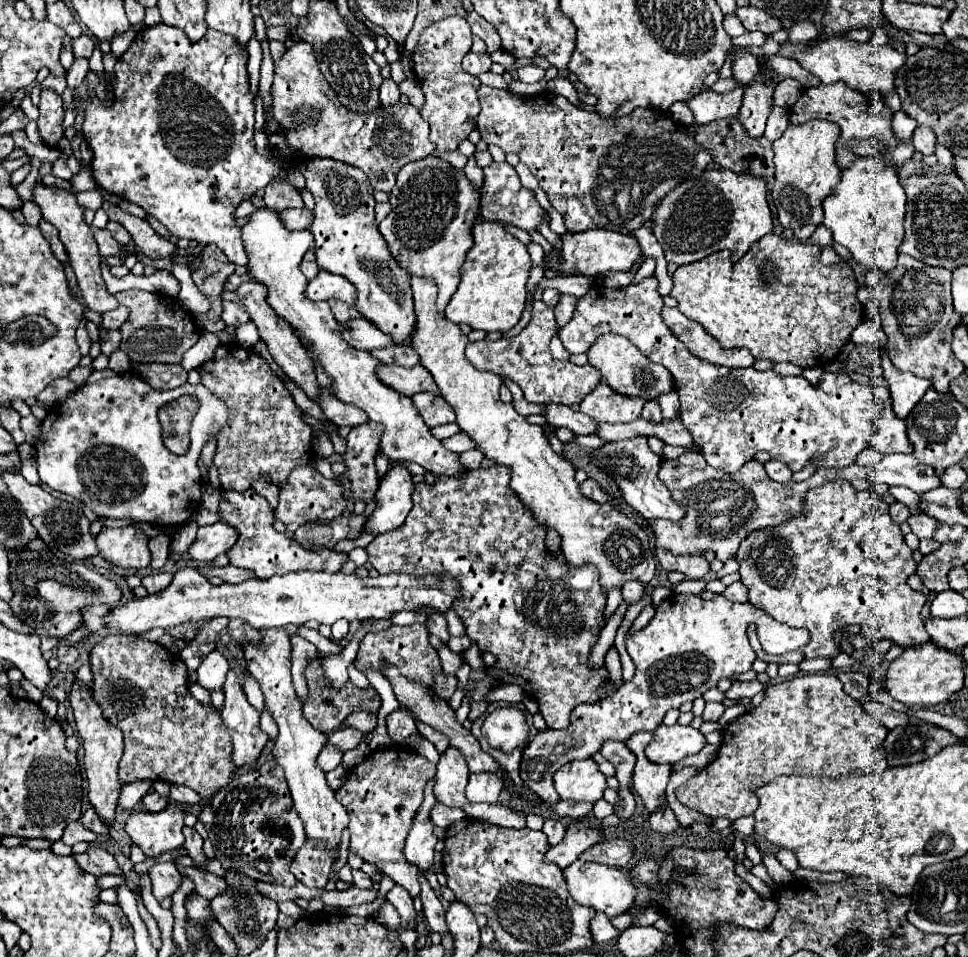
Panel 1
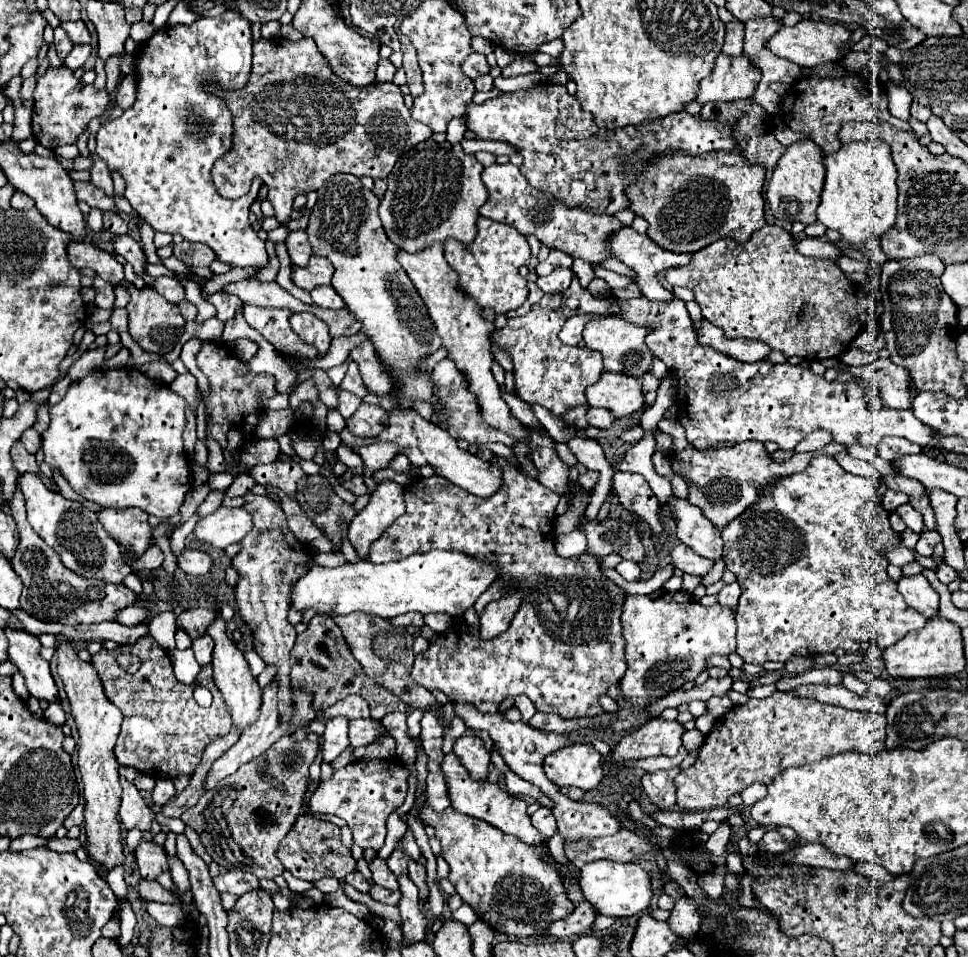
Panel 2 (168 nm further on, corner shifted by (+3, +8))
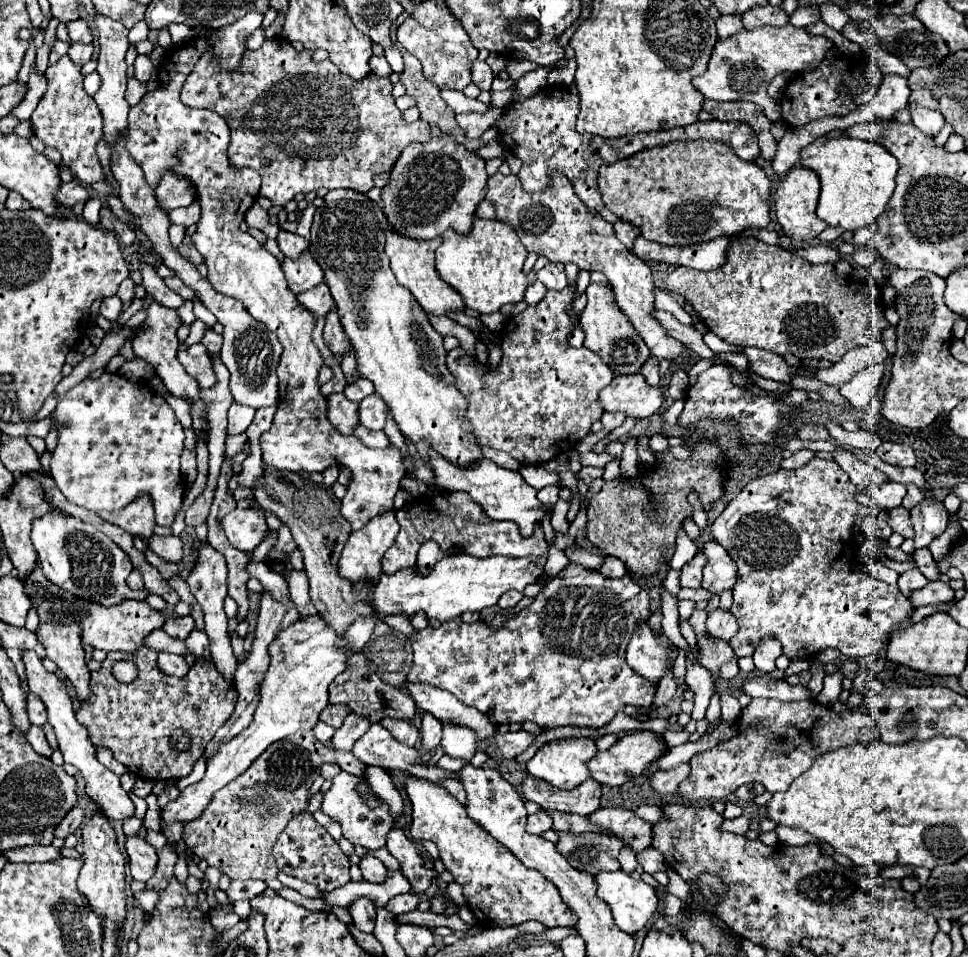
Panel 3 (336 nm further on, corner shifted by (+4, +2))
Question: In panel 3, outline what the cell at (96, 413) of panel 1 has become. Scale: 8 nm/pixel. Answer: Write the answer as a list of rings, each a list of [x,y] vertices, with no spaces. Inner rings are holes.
[[[102,373],[96,379],[88,377],[72,387],[54,413],[60,429],[50,471],[58,489],[70,503],[90,511],[116,511],[132,503],[140,493],[148,493],[156,509],[156,525],[172,527],[174,515],[184,497],[184,481],[180,475],[184,429],[160,395],[152,393],[146,383],[130,383],[118,373]]]

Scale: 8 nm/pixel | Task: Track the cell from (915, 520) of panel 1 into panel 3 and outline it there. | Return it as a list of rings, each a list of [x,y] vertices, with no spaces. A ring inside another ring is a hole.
[[[896,507],[888,513],[888,525],[892,527],[892,531],[900,533],[904,539],[914,537],[914,529],[912,529],[912,523],[910,523],[910,513],[904,507]]]

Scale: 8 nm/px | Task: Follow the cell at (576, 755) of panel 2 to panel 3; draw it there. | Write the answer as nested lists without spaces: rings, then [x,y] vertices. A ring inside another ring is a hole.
[[[560,739],[542,745],[528,761],[528,771],[560,789],[574,789],[586,781],[586,761],[596,755],[596,743],[592,739]]]

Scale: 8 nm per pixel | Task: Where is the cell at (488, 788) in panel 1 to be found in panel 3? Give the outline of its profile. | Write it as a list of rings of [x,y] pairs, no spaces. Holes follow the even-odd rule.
[[[444,723],[444,735],[440,745],[444,747],[446,755],[470,761],[476,753],[476,733],[472,733],[472,729],[464,729],[462,725]]]

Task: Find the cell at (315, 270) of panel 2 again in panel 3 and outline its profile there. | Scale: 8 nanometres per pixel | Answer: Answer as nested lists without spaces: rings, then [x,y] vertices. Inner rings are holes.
[[[304,251],[302,257],[298,257],[298,259],[284,259],[282,261],[282,271],[288,279],[290,291],[296,293],[296,295],[316,287],[324,279],[324,273],[322,273],[320,265],[314,261],[310,251]]]

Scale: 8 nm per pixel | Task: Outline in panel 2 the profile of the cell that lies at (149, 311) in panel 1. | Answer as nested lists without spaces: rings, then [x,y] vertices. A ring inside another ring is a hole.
[[[121,281],[119,285],[123,285],[129,295],[131,301],[127,303],[127,311],[129,311],[129,335],[133,337],[133,341],[137,341],[137,345],[145,351],[151,353],[167,353],[175,347],[175,343],[181,339],[183,335],[183,327],[185,327],[185,319],[181,317],[181,311],[175,303],[169,303],[167,299],[163,299],[157,291],[153,291],[151,287],[143,287],[137,289],[133,283],[129,281]]]

